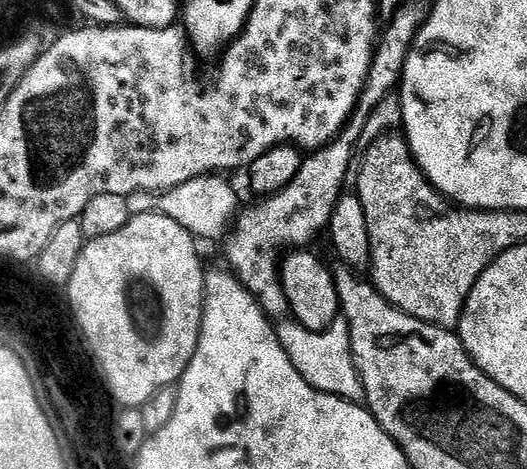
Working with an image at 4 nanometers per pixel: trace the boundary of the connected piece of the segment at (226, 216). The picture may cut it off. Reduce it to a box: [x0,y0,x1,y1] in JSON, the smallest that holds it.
[126,173,239,243]

